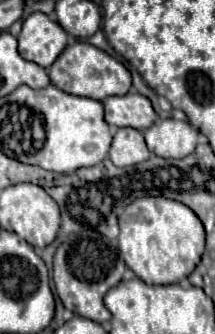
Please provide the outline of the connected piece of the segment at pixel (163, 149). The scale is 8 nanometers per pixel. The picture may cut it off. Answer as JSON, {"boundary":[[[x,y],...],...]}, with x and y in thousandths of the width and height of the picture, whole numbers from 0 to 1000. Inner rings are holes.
{"boundary":[[[735,359],[670,389],[679,437],[744,473],[865,473],[912,443],[921,389],[847,359]]]}

